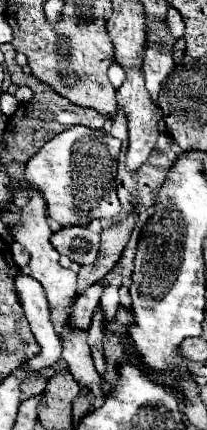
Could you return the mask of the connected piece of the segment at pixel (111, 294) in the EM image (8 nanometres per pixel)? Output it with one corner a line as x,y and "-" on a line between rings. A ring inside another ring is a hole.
118,273
110,276
111,284
104,291
101,300
100,308
104,311
106,316
106,321
112,321
116,315
119,306
119,293
118,290
122,284
122,277

